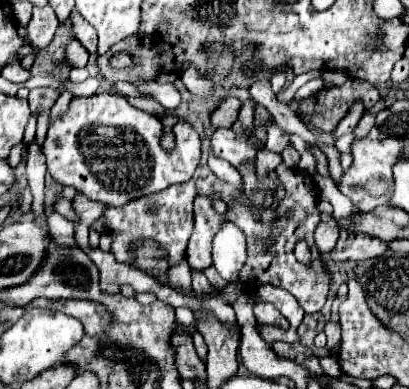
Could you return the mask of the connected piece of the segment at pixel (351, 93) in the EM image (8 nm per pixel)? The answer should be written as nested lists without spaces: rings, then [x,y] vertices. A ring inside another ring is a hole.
[[[348,78],[342,86],[322,88],[314,96],[302,100],[300,114],[302,118],[308,118],[318,130],[332,132],[338,126],[338,122],[348,114],[354,102],[362,100],[364,108],[368,110],[378,102],[378,98],[380,94],[372,84]]]

